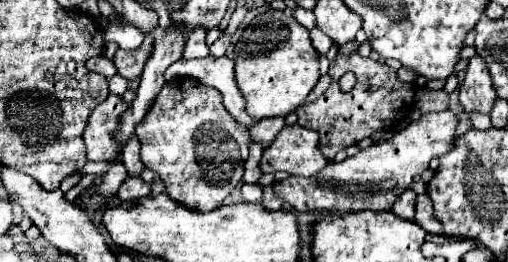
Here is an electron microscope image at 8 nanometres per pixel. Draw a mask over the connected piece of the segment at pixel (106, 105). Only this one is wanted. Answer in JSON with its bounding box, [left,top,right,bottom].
[84,94,130,162]

